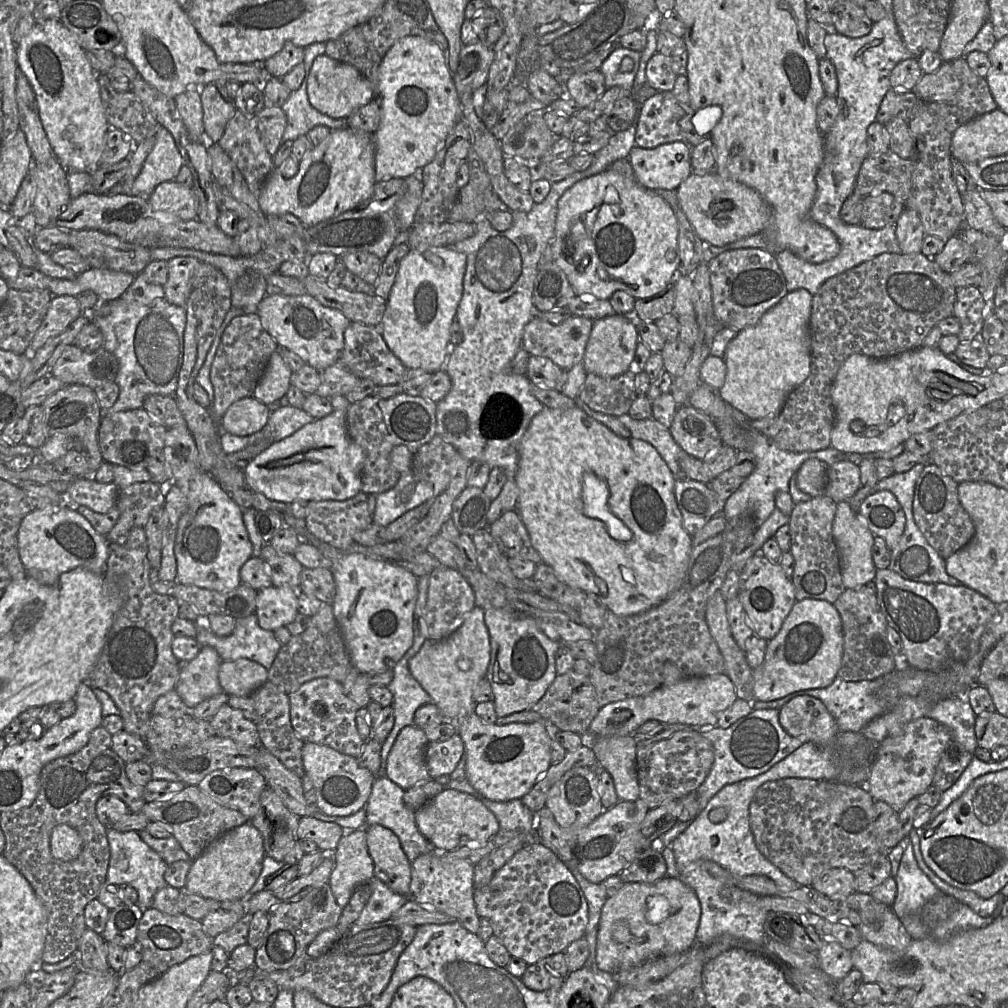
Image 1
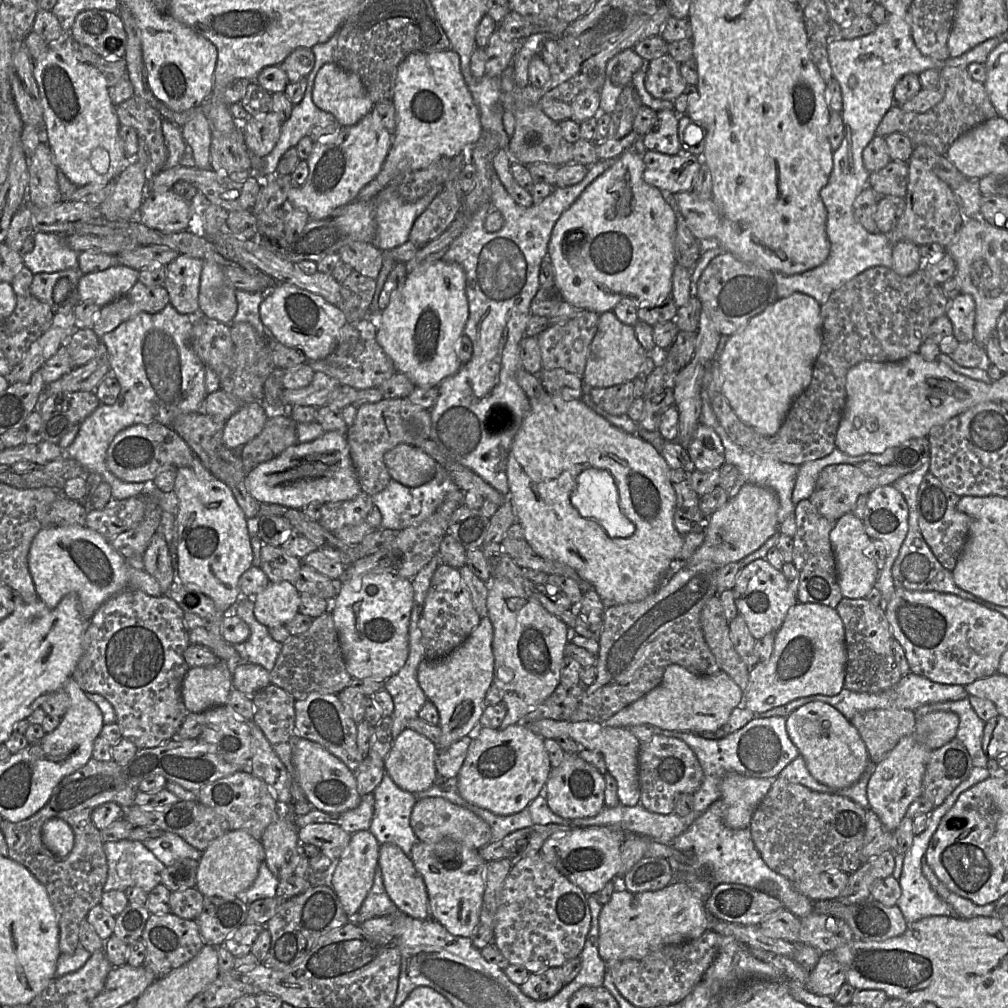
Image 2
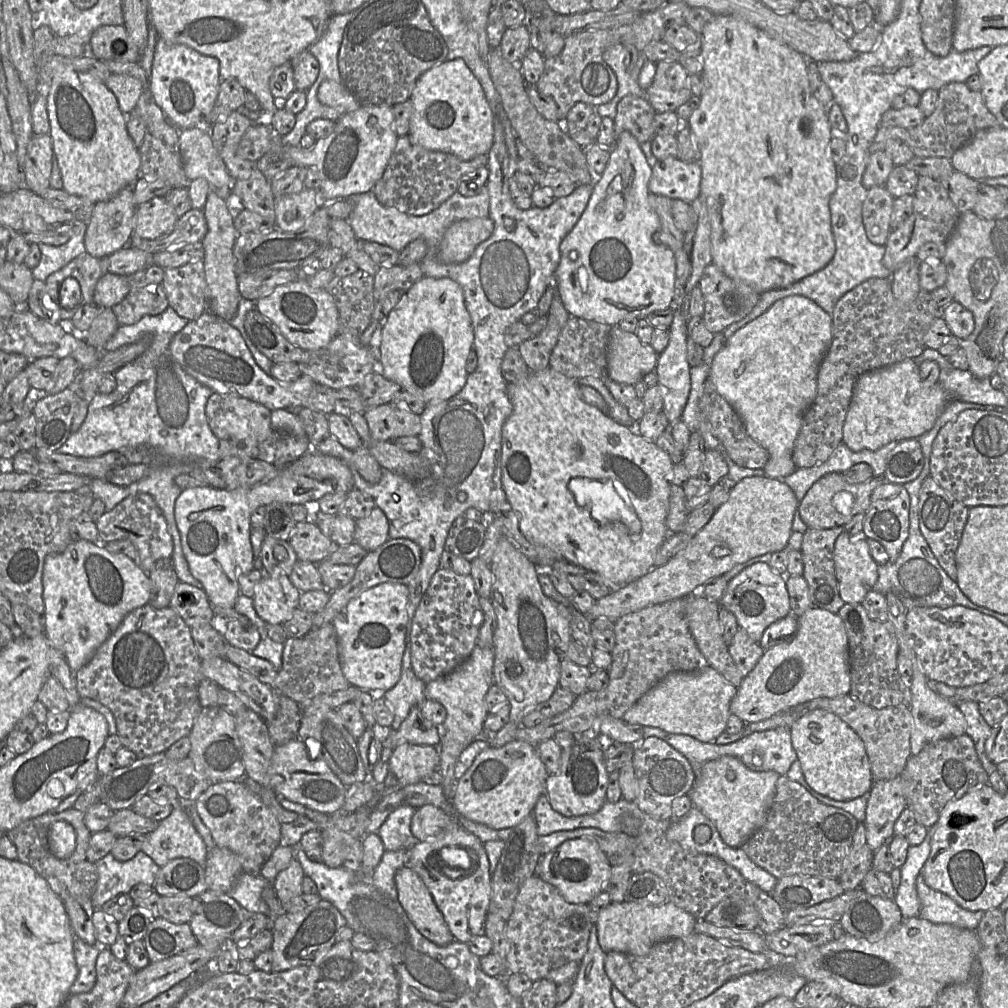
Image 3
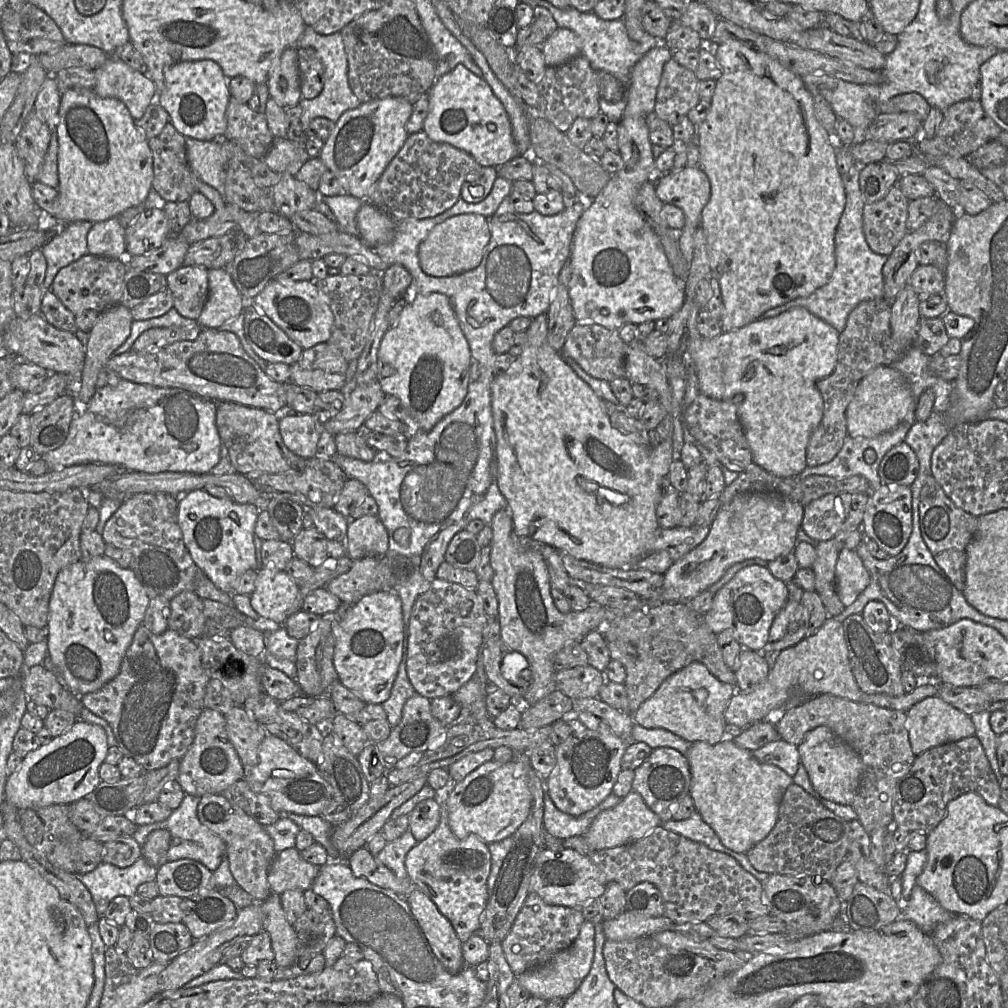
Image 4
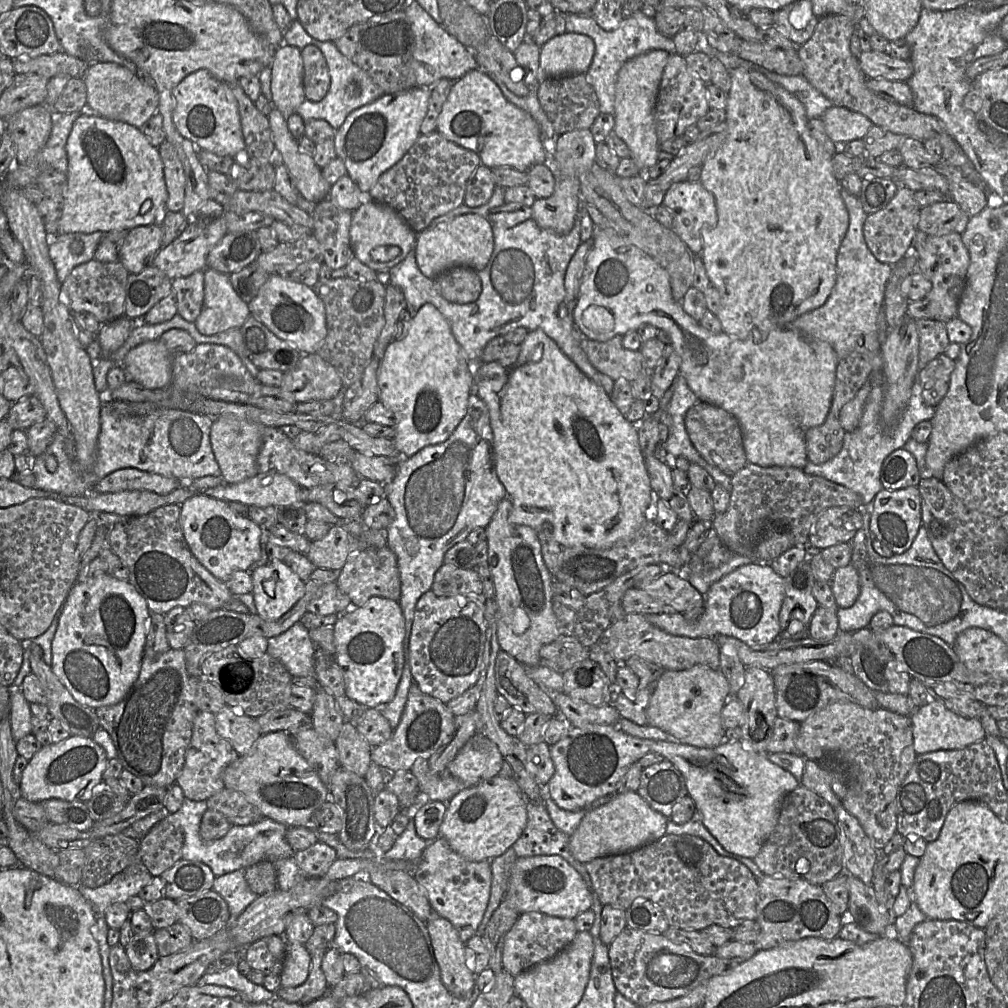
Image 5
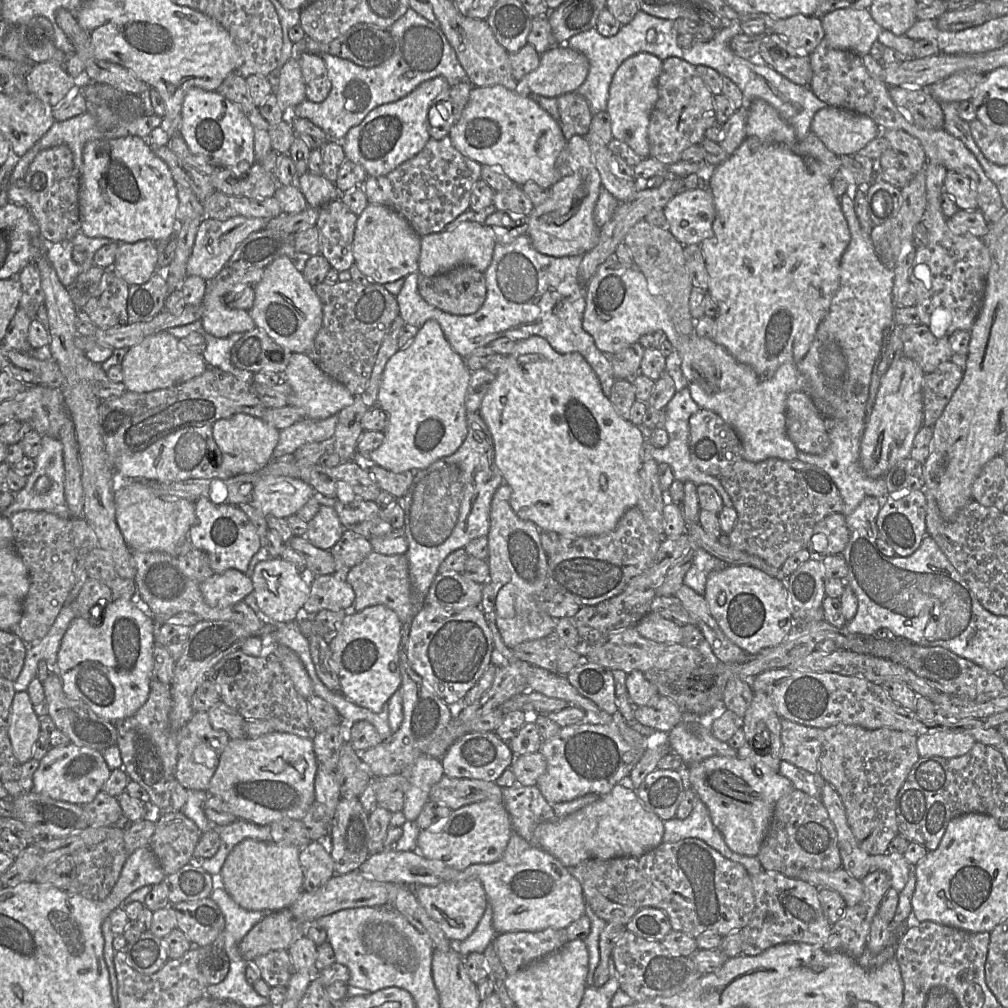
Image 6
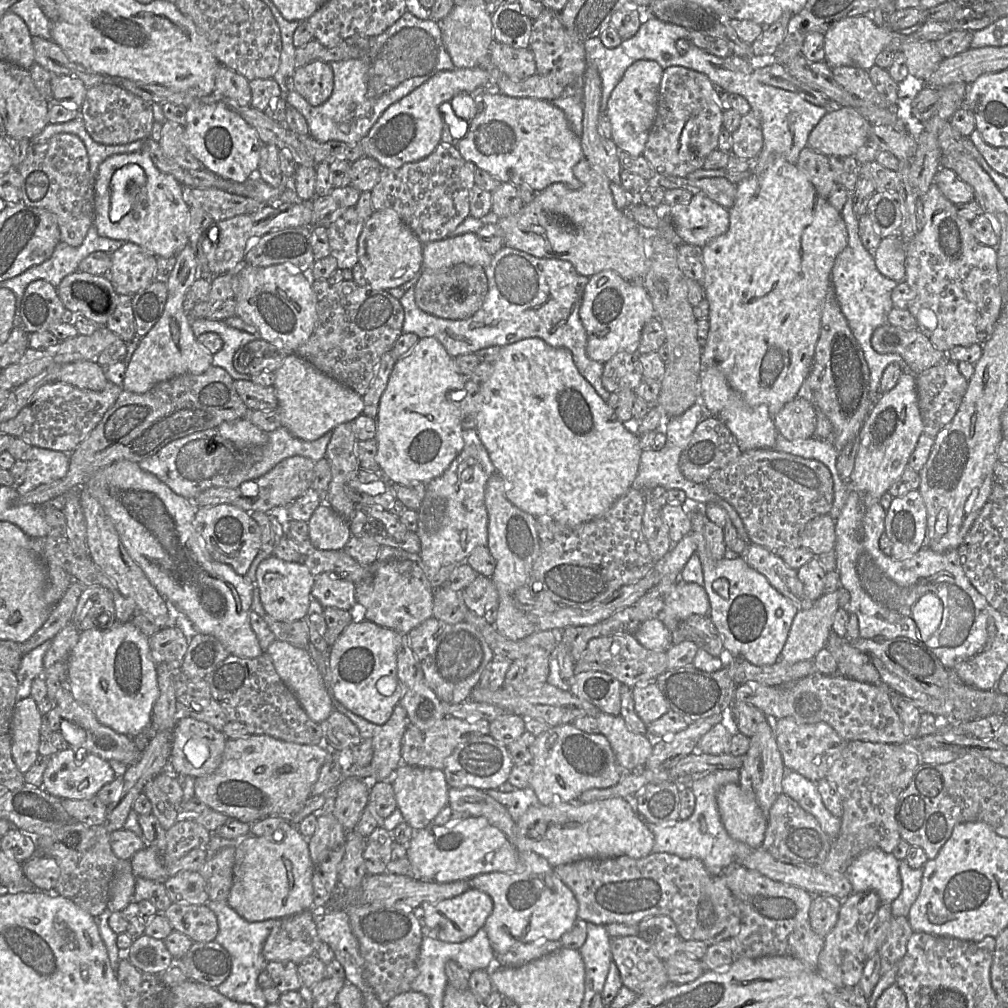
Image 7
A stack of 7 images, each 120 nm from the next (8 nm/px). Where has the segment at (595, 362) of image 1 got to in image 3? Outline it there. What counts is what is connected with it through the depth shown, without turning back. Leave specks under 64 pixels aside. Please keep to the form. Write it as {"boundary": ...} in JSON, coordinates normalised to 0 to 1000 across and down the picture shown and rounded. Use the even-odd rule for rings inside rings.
{"boundary":[[[614,322],[606,324],[602,343],[602,374],[606,377],[623,382],[637,378],[640,372],[651,366],[653,353],[647,343],[637,340],[629,329],[620,329]]]}

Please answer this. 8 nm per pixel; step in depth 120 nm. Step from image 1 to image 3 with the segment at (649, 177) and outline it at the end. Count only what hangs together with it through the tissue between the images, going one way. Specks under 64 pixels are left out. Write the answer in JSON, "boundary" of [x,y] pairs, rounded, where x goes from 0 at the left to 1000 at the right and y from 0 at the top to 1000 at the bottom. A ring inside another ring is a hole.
{"boundary":[[[673,156],[648,158],[643,187],[645,191],[686,202],[694,193],[696,169],[692,161],[679,161]]]}

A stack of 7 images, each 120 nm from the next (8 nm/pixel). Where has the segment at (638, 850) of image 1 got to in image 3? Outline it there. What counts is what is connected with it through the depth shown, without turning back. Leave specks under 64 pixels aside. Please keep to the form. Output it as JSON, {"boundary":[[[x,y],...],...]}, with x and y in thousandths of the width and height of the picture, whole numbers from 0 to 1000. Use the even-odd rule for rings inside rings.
{"boundary":[[[571,831],[562,833],[555,840],[538,849],[532,867],[551,880],[562,894],[569,897],[583,897],[599,884],[605,872],[606,863],[603,849],[590,835]]]}

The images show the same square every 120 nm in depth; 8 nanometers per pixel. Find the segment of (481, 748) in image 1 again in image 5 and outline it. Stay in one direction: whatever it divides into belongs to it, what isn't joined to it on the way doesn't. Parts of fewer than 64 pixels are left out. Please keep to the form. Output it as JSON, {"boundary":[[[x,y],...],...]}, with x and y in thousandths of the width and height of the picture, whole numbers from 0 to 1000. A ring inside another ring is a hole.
{"boundary":[[[493,769],[457,784],[443,796],[436,829],[464,854],[487,853],[502,845],[523,817],[523,792],[510,772]]]}

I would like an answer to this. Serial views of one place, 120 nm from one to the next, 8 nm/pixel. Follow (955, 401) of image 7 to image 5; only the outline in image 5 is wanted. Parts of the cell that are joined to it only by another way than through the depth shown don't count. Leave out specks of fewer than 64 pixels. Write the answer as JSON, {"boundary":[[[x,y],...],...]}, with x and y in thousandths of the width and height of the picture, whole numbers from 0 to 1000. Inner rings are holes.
{"boundary":[[[936,350],[913,366],[911,378],[919,402],[930,404],[939,391],[947,362],[947,357]]]}

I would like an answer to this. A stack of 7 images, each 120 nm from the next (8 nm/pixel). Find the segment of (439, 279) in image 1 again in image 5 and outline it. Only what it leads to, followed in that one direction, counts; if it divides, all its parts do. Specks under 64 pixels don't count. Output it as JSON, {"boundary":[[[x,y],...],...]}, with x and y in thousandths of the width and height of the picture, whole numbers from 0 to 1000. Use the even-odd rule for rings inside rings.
{"boundary":[[[423,301],[409,314],[404,332],[397,337],[389,337],[382,346],[374,370],[374,381],[376,385],[376,397],[383,405],[388,407],[392,415],[392,433],[390,435],[396,453],[407,453],[425,441],[431,441],[440,438],[451,427],[463,409],[464,394],[467,391],[467,384],[470,380],[469,362],[448,331],[446,322],[439,312],[428,301]]]}

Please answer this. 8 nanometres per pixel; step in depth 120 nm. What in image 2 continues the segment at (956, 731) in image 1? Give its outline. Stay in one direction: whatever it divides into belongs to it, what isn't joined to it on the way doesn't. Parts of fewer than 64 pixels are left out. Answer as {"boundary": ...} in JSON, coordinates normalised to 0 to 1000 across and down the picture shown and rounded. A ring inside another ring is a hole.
{"boundary":[[[957,692],[949,695],[938,695],[913,700],[907,705],[909,713],[931,705],[942,705],[951,710],[952,718],[948,732],[958,741],[967,761],[979,762],[980,751],[974,743],[977,716],[971,712],[962,695]]]}

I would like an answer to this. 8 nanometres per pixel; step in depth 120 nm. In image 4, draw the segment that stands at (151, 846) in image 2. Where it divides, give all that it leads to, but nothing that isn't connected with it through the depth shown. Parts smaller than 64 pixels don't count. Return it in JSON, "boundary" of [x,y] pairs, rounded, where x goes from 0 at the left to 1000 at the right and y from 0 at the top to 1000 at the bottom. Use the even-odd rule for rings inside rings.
{"boundary":[[[185,788],[178,801],[173,803],[165,813],[137,819],[132,830],[141,840],[146,829],[151,824],[165,822],[170,827],[170,837],[165,849],[166,855],[183,851],[191,852],[200,856],[203,860],[212,865],[219,857],[220,851],[224,849],[224,838],[216,828],[209,825],[198,815],[195,808],[197,794],[198,791]]]}

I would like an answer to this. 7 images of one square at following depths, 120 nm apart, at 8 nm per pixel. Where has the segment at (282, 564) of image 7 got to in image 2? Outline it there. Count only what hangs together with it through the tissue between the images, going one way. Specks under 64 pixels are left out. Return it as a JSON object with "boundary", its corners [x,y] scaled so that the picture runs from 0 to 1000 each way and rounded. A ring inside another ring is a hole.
{"boundary":[[[286,576],[268,578],[251,592],[252,610],[265,623],[283,621],[296,608],[298,588]]]}

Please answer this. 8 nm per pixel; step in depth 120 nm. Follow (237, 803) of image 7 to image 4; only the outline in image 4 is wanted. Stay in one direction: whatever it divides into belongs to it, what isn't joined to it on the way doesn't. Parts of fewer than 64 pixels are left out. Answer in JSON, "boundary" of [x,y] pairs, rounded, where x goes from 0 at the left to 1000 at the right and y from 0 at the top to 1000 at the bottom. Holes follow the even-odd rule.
{"boundary":[[[265,727],[256,742],[256,756],[243,763],[242,773],[248,782],[268,792],[270,802],[281,809],[294,807],[317,810],[329,793],[328,781],[314,759],[297,748],[279,732]]]}

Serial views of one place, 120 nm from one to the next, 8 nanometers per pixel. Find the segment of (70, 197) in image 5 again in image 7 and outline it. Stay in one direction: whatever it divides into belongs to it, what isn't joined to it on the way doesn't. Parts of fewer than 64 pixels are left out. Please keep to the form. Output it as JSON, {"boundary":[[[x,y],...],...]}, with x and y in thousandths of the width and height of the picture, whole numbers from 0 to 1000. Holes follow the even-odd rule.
{"boundary":[[[144,150],[108,155],[98,164],[94,178],[92,223],[99,234],[134,241],[155,255],[175,255],[188,242],[188,204],[184,187],[172,174],[159,170]]]}

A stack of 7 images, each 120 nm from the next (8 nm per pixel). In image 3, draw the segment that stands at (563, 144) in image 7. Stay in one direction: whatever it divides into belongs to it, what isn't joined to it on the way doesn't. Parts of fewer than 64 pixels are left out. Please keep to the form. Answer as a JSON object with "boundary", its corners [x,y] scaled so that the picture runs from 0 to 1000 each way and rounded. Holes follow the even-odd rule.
{"boundary":[[[458,58],[442,60],[420,72],[413,81],[407,99],[410,111],[405,136],[410,143],[429,150],[446,152],[458,159],[484,154],[490,141],[490,112],[476,81]]]}

